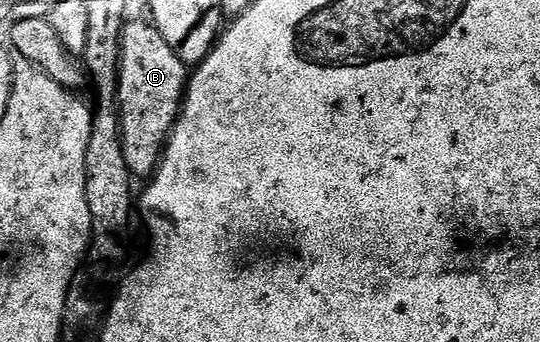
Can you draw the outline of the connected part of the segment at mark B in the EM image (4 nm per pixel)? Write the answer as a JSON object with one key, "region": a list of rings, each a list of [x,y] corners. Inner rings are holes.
{"region":[[[128,21],[123,28],[123,60],[119,65],[119,119],[123,133],[125,164],[129,164],[131,173],[136,179],[150,179],[159,169],[159,159],[163,157],[171,129],[175,127],[175,122],[183,111],[183,99],[187,92],[188,81],[189,68],[179,59],[177,52],[169,48],[163,33],[150,21]]]}

